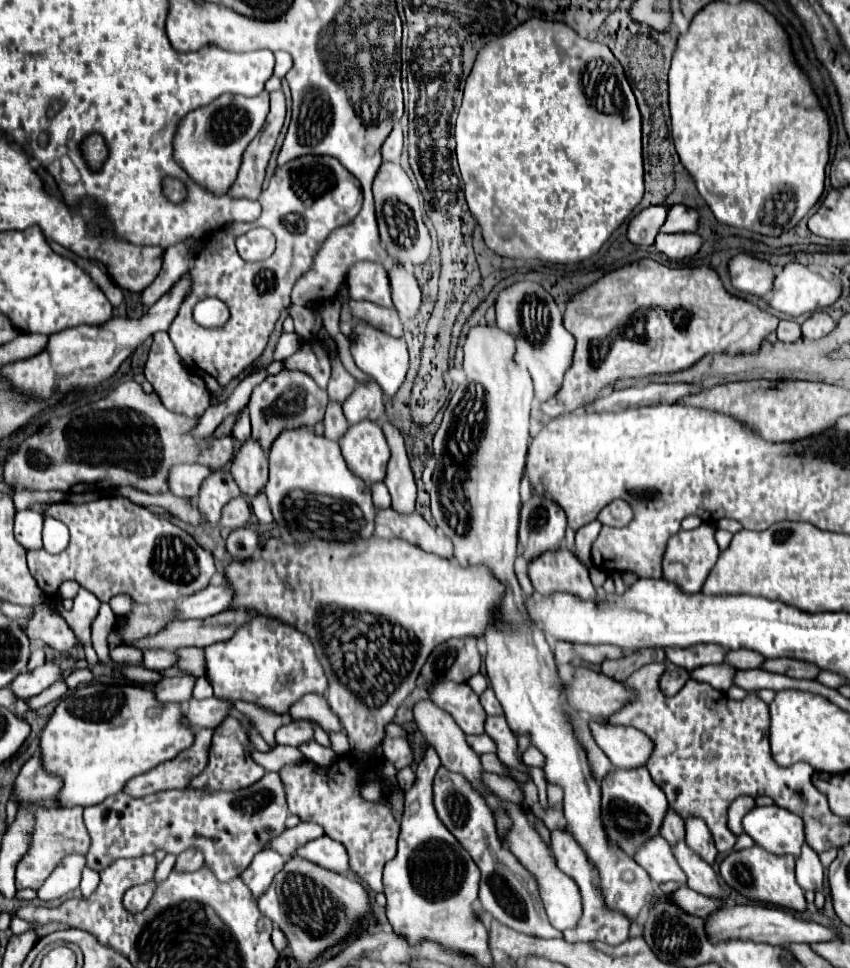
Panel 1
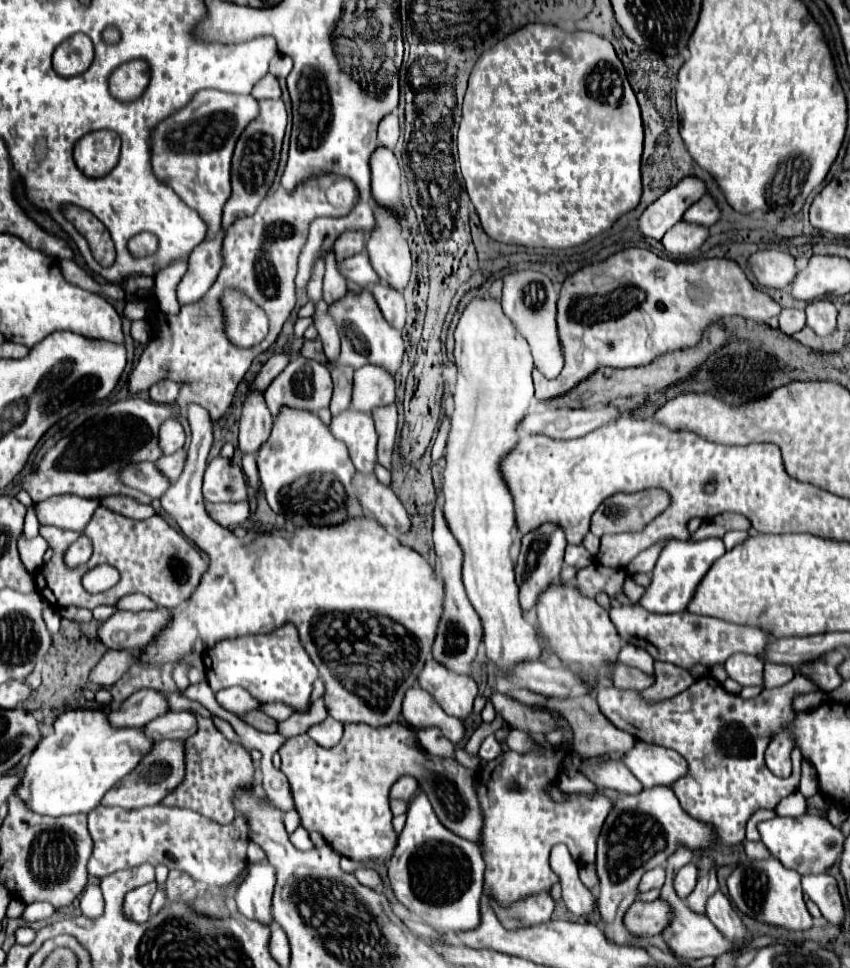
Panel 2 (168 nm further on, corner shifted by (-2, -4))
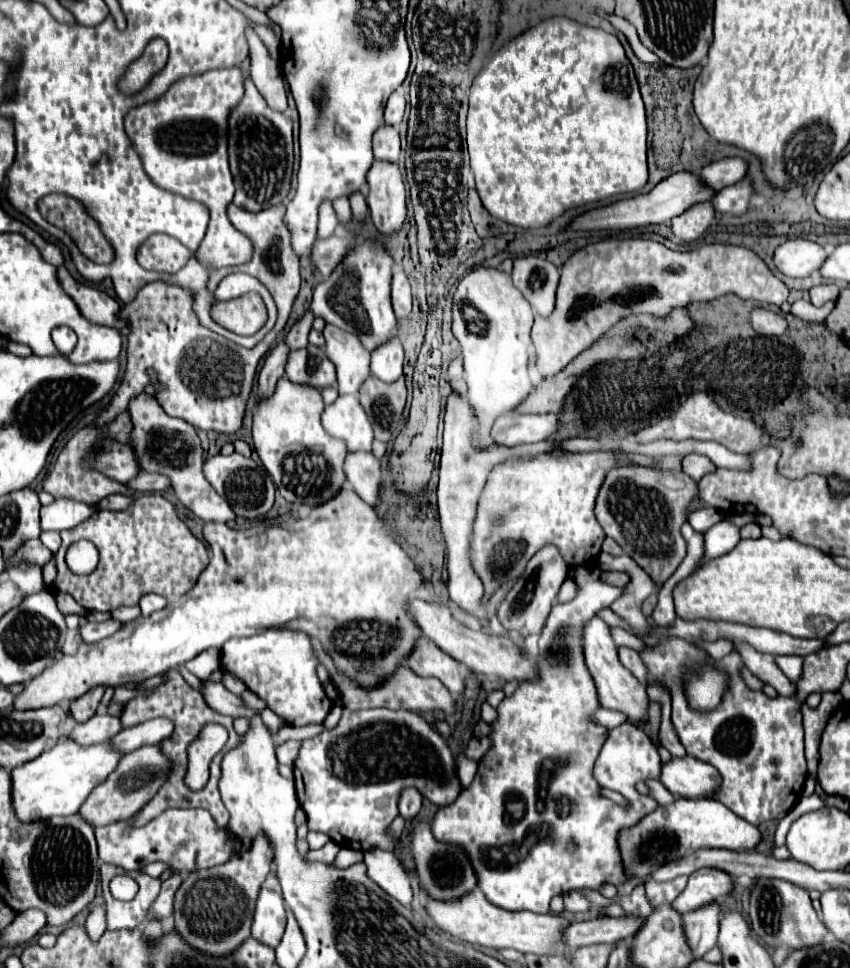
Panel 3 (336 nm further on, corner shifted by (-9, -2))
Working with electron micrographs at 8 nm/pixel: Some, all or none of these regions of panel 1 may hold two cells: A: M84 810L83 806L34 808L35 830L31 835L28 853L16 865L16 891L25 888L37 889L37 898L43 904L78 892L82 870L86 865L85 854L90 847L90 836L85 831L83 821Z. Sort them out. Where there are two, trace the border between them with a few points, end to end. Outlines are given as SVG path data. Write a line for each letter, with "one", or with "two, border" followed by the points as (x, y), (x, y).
A: two, border (84, 855), (81, 852), (70, 852), (67, 854), (53, 868), (37, 889)

